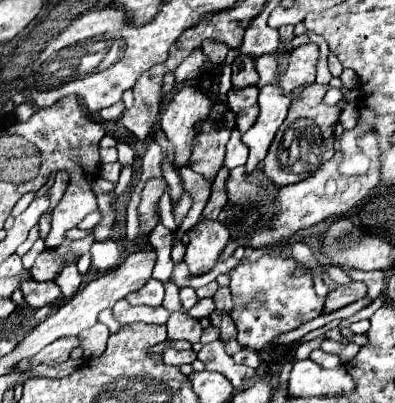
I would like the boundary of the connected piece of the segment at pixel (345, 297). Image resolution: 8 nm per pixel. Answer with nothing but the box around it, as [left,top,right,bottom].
[325,281,367,313]

